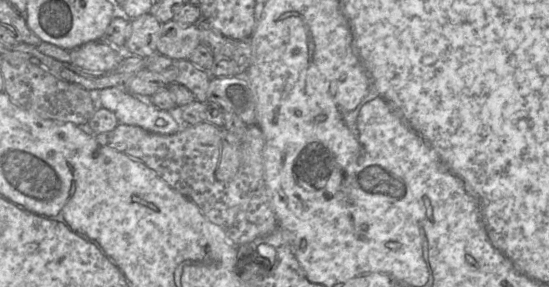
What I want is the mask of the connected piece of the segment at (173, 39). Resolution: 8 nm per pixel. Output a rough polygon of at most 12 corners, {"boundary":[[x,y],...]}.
{"boundary":[[161,24],[156,50],[188,59],[200,44],[199,25]]}

